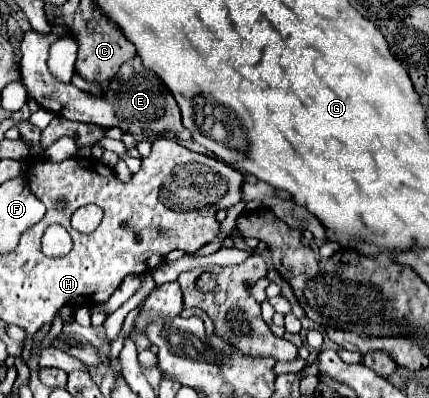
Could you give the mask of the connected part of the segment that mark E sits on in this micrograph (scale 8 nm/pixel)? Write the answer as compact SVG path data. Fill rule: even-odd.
M25 31L23 39L21 39L21 79L25 89L31 93L31 97L47 111L59 115L63 109L63 115L69 115L71 111L75 111L77 121L81 123L95 123L101 127L119 127L125 133L143 133L145 137L153 139L153 137L167 137L167 139L177 139L177 141L185 141L191 139L191 133L183 127L181 123L181 113L179 113L179 105L175 103L175 99L171 99L171 93L167 91L167 87L159 81L159 77L155 77L155 73L147 71L141 65L139 57L129 59L119 73L113 77L113 81L109 83L107 93L103 93L103 97L91 97L89 93L77 89L75 85L63 85L57 79L53 79L53 75L47 71L47 57L49 57L49 45L55 41L55 35L41 35L37 31Z

